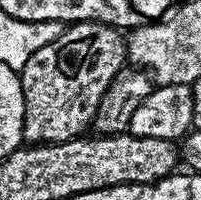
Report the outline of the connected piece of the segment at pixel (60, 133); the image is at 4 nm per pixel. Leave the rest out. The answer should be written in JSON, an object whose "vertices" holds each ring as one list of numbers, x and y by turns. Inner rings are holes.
{"vertices":[[75,22,67,25,52,44,44,44,40,52,32,52,20,75,24,100,23,143,49,144,67,142,85,135,91,129,96,112,115,76,127,65,126,44,115,27,100,22]]}

